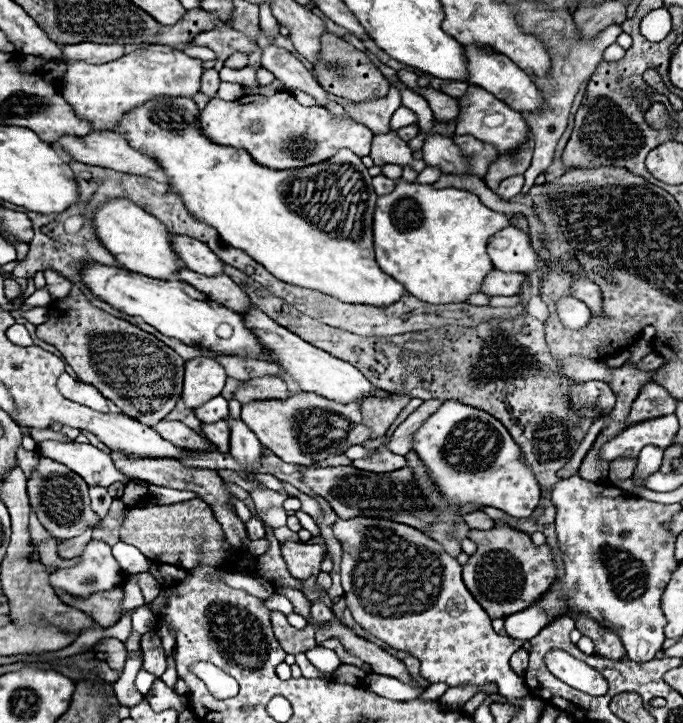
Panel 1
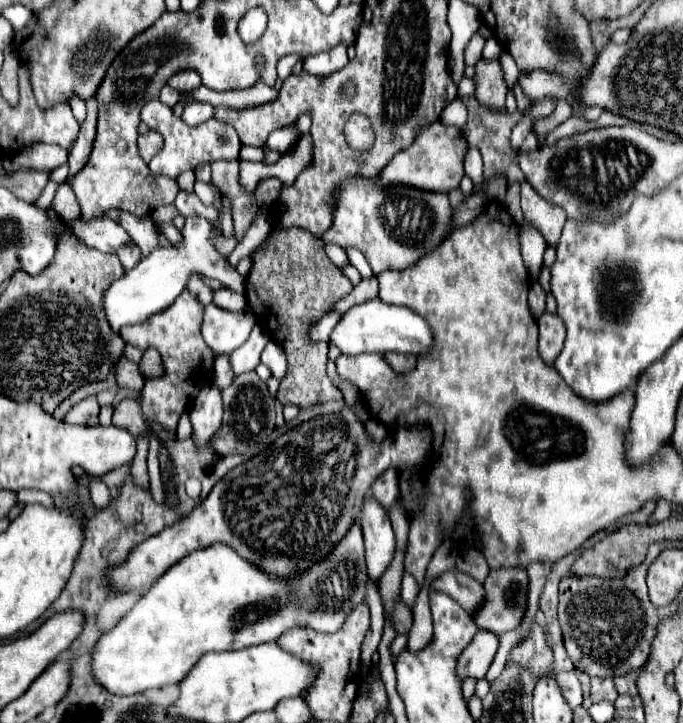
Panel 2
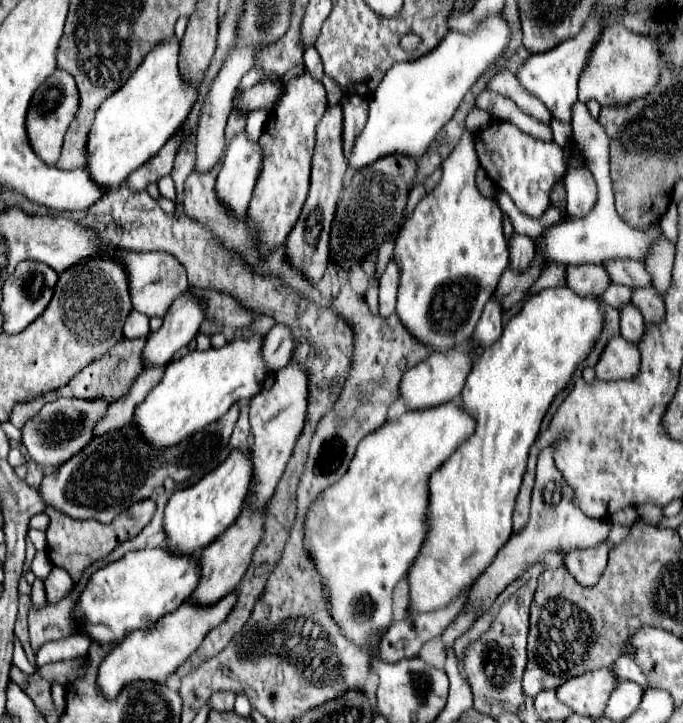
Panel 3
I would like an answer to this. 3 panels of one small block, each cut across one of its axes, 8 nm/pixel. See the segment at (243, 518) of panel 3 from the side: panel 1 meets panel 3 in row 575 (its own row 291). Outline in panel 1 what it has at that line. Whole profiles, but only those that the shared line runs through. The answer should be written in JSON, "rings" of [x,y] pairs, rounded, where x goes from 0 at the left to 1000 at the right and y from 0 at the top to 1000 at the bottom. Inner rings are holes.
{"rings":[[[264,373],[255,379],[258,387],[266,387],[278,396],[284,396],[287,401],[299,404],[307,415],[316,415],[351,434],[363,432],[369,418],[366,412],[354,404],[354,398],[348,393],[340,390],[337,382],[331,379],[319,379],[319,382],[296,382],[296,379],[287,379],[281,373]]]}

